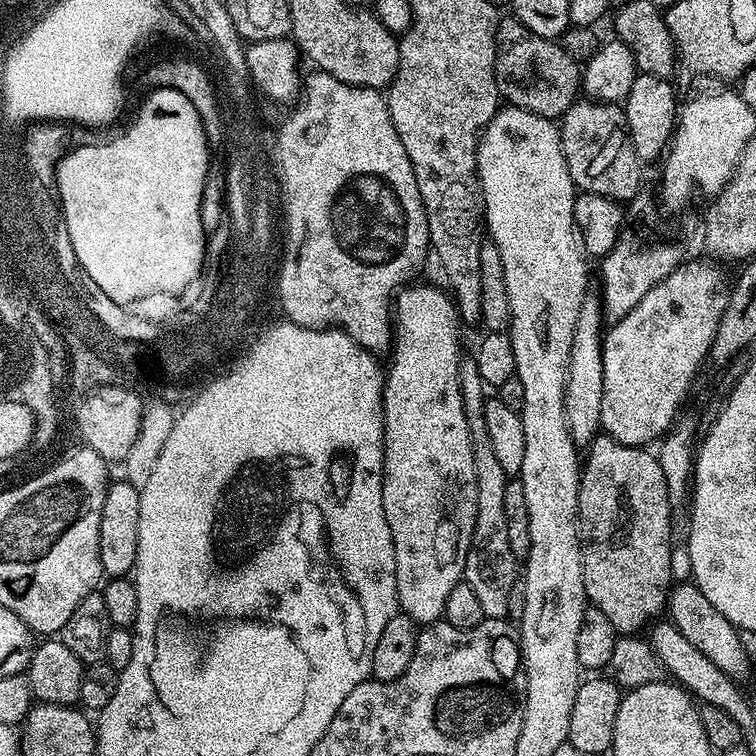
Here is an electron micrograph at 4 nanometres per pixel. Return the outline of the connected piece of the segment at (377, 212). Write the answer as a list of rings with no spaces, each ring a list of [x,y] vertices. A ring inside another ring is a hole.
[[[312,70],[312,73],[305,75],[302,80],[302,91],[295,101],[292,113],[284,120],[284,125],[280,128],[280,133],[275,134],[274,140],[281,145],[281,167],[284,169],[285,175],[285,187],[284,187],[284,207],[283,207],[283,221],[291,224],[291,236],[288,236],[288,242],[285,244],[287,249],[288,264],[285,264],[284,269],[284,304],[287,305],[288,311],[292,316],[296,317],[296,320],[303,321],[304,324],[325,324],[325,323],[339,323],[344,324],[348,331],[352,332],[354,337],[354,343],[360,344],[364,349],[373,354],[381,354],[380,352],[387,353],[390,345],[394,339],[394,312],[390,307],[390,298],[395,297],[396,293],[401,288],[405,287],[409,282],[417,279],[416,271],[424,264],[424,259],[429,259],[430,245],[428,242],[428,223],[426,222],[426,214],[424,213],[424,200],[418,194],[418,182],[414,178],[414,166],[410,166],[410,158],[406,158],[406,146],[402,146],[402,138],[398,138],[398,130],[394,130],[394,122],[390,118],[388,113],[388,101],[383,95],[375,88],[359,88],[358,86],[350,86],[349,84],[343,84],[338,82],[338,78],[334,78],[330,74],[321,72],[319,70]]]

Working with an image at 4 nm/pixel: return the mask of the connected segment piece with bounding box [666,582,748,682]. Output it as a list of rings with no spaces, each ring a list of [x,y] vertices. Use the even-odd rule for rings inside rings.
[[[695,582],[688,584],[677,583],[668,594],[668,607],[666,616],[671,623],[676,625],[678,631],[702,654],[710,658],[715,666],[725,672],[735,682],[743,682],[748,676],[748,652],[740,641],[741,633],[718,610],[714,610],[702,594],[702,590]]]

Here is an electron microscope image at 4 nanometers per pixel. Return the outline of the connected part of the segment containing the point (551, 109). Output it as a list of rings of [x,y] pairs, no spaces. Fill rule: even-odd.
[[[504,18],[496,31],[496,85],[511,107],[530,110],[530,114],[556,122],[581,95],[582,68],[560,42],[526,30],[518,19]]]

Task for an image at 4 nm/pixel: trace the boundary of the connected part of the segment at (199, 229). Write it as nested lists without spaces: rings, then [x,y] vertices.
[[[160,92],[160,96],[152,96],[152,100],[148,101],[148,108],[144,108],[144,113],[141,125],[132,128],[132,132],[127,133],[124,140],[116,140],[116,144],[108,144],[108,148],[87,148],[77,152],[70,158],[66,170],[60,173],[60,188],[64,188],[64,201],[70,207],[68,224],[72,227],[76,239],[75,253],[78,254],[78,260],[85,263],[88,272],[92,272],[92,276],[96,276],[96,280],[100,280],[100,284],[104,284],[104,288],[108,288],[108,292],[116,296],[116,300],[132,300],[132,296],[140,296],[143,292],[156,292],[156,288],[176,288],[176,284],[184,284],[188,276],[205,267],[206,233],[200,217],[200,203],[210,171],[210,140],[205,133],[204,124],[198,122],[200,112],[192,112],[192,103],[190,98],[186,98],[186,94]]]

